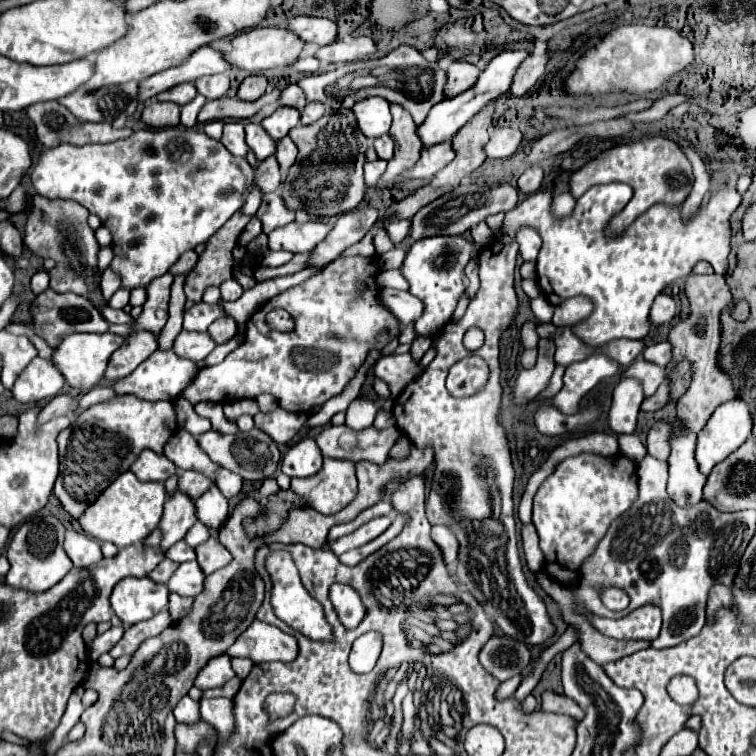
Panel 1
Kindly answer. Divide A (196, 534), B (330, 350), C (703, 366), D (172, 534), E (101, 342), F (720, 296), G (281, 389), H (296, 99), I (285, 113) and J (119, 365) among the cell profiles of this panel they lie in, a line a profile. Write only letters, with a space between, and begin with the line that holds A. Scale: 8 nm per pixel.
A
B G
C F
D
E
H
I
J

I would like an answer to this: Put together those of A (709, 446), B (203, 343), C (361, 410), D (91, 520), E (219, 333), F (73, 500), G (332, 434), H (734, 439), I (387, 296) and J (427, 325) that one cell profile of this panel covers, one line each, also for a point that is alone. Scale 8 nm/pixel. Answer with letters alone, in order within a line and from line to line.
A H
B
C
D
E
F
G
I
J

